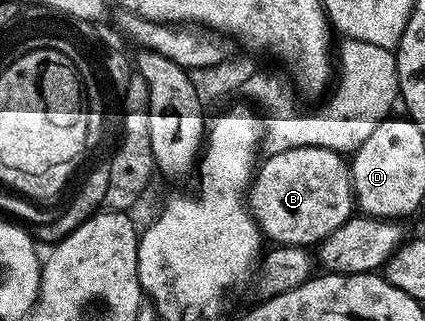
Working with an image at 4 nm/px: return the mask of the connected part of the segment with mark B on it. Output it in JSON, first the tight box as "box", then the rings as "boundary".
{"box":[248,147,355,248],"boundary":[[[290,147],[278,150],[265,164],[258,166],[255,178],[248,188],[248,206],[251,214],[260,228],[262,236],[270,239],[270,244],[284,245],[287,247],[308,248],[309,243],[320,244],[335,229],[339,229],[354,214],[355,196],[353,193],[353,176],[350,164],[344,154],[331,149],[318,147]]]}

